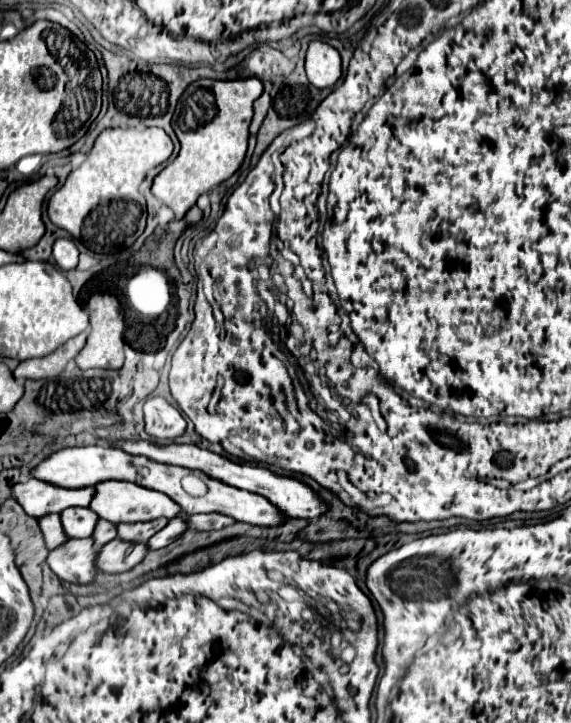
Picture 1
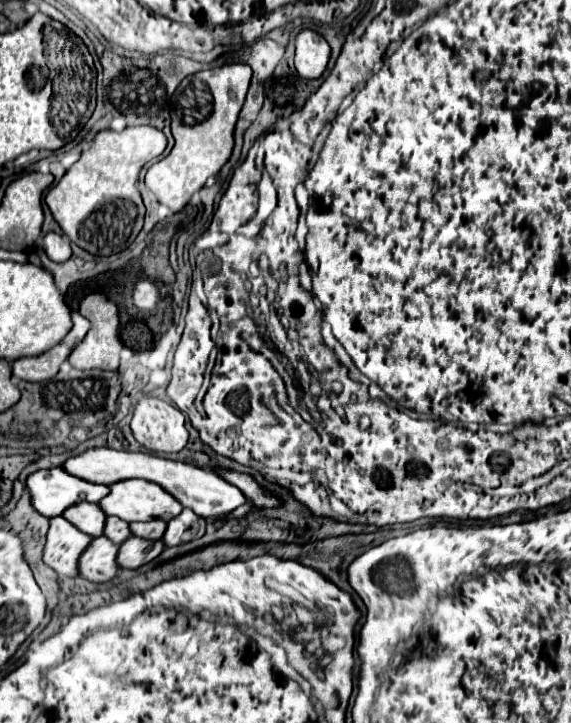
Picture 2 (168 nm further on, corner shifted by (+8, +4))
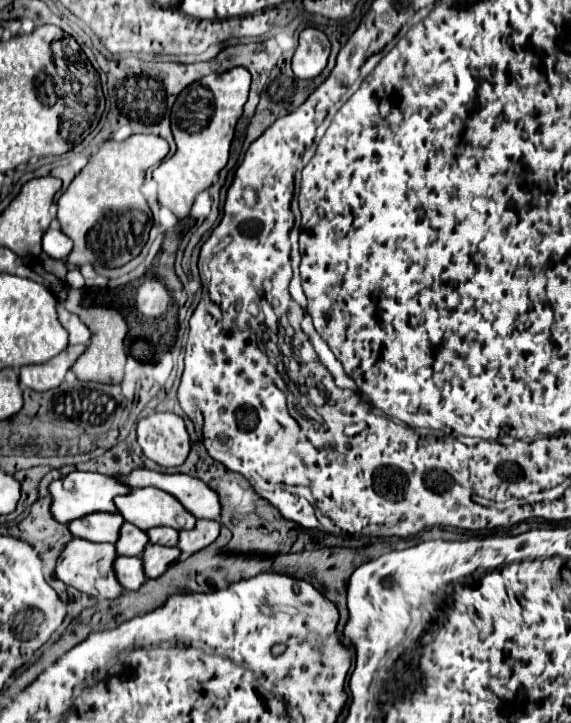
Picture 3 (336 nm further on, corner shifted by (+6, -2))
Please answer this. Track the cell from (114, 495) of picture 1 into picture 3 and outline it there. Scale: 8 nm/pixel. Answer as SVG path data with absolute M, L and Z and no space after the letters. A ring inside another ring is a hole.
M154 487L132 489L128 495L116 497L114 505L128 523L140 527L142 531L152 527L172 527L178 531L182 529L178 517L184 517L184 527L188 529L196 523L196 519L178 503L176 497Z

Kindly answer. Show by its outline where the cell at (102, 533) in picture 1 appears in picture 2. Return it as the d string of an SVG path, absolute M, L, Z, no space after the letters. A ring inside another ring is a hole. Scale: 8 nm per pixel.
M108 517L106 519L106 529L104 529L104 535L114 541L116 545L122 545L132 533L130 533L130 525L118 517Z

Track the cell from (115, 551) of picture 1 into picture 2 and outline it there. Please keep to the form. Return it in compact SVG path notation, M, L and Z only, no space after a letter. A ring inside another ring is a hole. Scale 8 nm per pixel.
M130 537L130 541L124 541L118 551L118 563L124 569L138 569L152 559L156 559L164 551L164 541L150 541L142 537Z

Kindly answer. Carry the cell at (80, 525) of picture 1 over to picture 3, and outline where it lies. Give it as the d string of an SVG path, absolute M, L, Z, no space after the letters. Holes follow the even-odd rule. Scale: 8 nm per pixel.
M92 513L68 523L74 537L94 543L116 543L124 519L120 513Z

